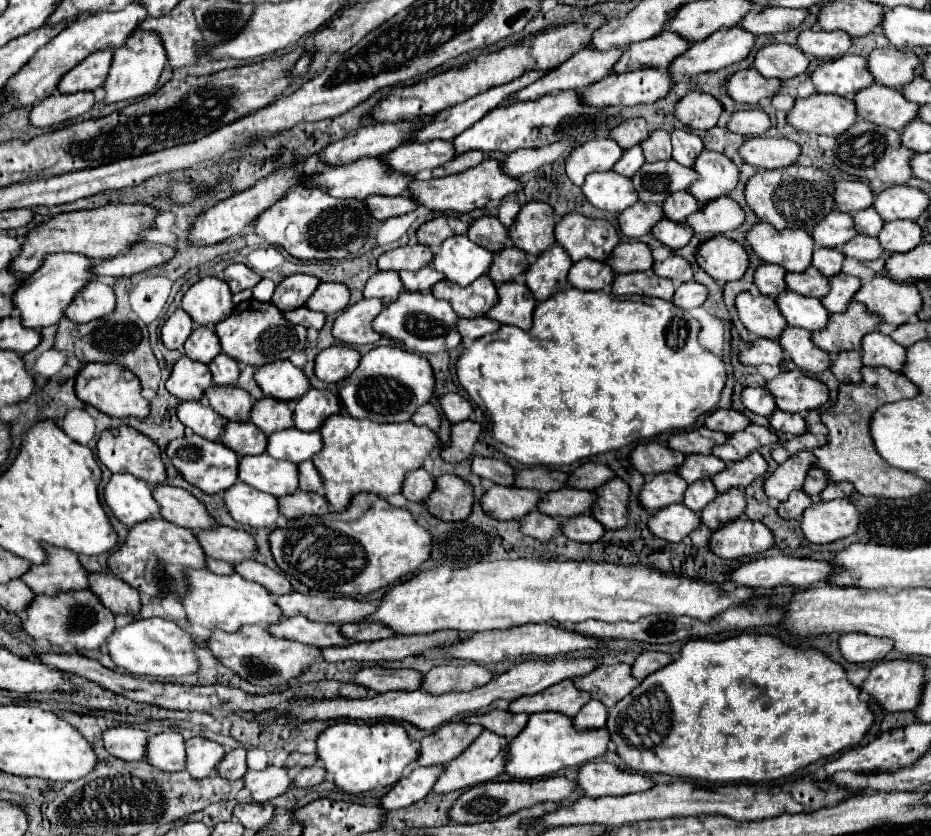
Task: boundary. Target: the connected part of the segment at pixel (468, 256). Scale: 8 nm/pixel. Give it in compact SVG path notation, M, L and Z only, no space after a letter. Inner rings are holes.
M465 234L447 238L435 252L431 266L445 274L445 280L469 286L475 278L487 274L493 254L477 244L473 244Z

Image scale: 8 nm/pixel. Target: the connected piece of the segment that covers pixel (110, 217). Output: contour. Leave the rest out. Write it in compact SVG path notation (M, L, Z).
M107 204L97 210L77 210L77 212L63 212L57 214L25 236L19 254L9 262L9 270L19 276L33 274L45 254L49 252L73 252L81 256L89 256L89 260L99 262L103 258L117 256L125 252L131 244L137 242L137 234L155 222L155 210L145 204Z

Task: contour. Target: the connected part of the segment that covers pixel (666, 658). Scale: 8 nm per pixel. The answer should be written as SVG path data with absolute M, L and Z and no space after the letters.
M643 652L633 664L633 676L637 680L643 680L643 676L649 676L649 674L657 672L657 670L665 668L671 662L673 662L671 654L665 654L665 652Z

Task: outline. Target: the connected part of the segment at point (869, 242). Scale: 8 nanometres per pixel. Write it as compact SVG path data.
M855 236L853 240L845 242L841 252L845 256L851 256L851 258L857 258L859 262L867 262L867 260L877 260L883 252L881 244L877 238L871 238L871 236Z

